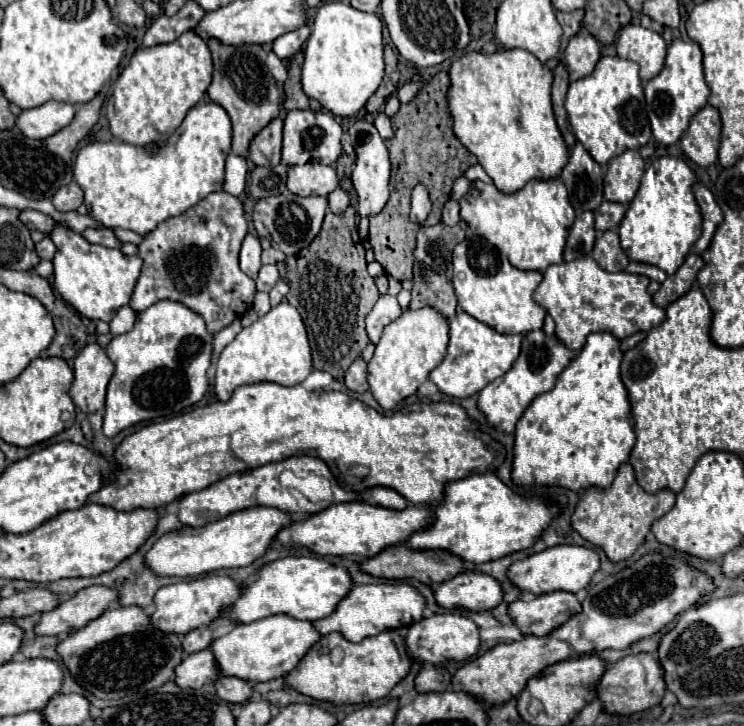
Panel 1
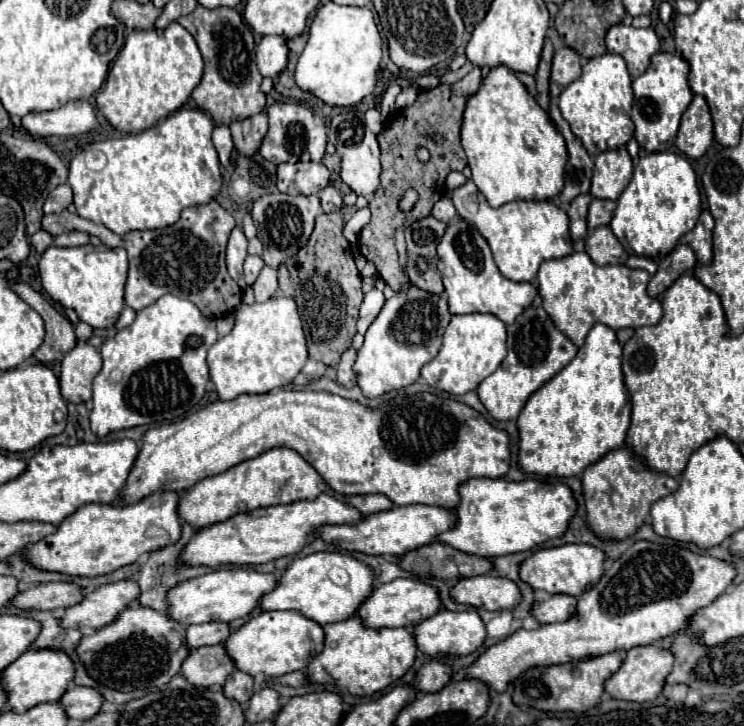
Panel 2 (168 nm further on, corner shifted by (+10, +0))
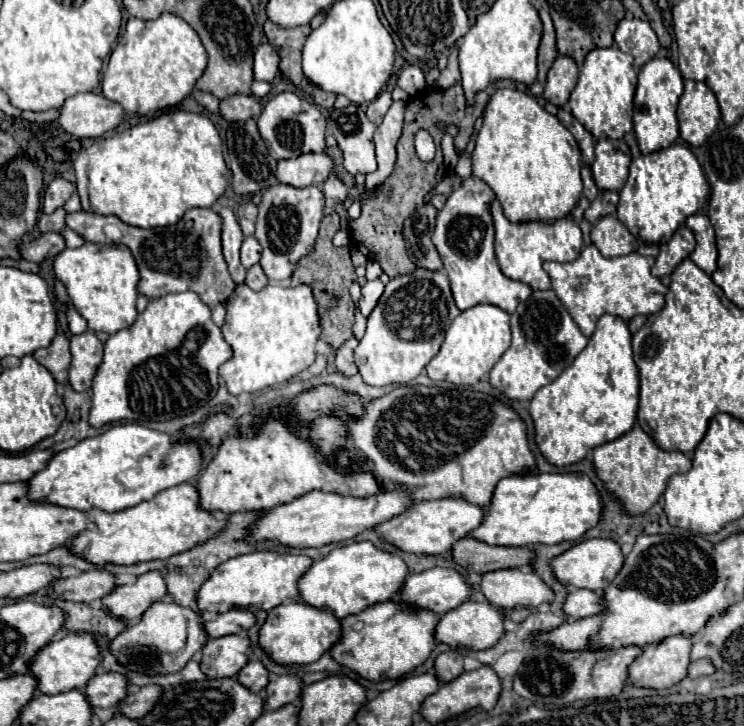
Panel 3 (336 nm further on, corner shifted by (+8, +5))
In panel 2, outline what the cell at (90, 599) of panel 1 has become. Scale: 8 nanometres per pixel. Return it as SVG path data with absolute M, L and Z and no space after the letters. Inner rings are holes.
M124 579L108 585L100 585L98 589L84 595L78 605L66 609L60 619L60 627L64 629L100 629L116 619L116 615L138 597L136 581Z

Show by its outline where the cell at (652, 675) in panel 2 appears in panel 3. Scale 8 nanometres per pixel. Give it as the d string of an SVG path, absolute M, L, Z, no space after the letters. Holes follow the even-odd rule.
M670 636L658 644L648 644L630 666L628 682L646 688L670 688L688 674L690 636Z

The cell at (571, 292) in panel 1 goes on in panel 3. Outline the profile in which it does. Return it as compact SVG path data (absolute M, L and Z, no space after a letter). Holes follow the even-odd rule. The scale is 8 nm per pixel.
M590 244L582 250L578 260L566 264L546 262L544 270L552 280L552 290L566 306L566 310L572 314L582 334L592 336L592 332L596 330L596 322L602 314L612 314L630 320L638 314L648 316L662 310L668 288L662 284L658 276L652 276L650 272L652 266L654 266L652 256L640 256L638 252L632 252L626 256L604 258L598 252L598 248Z

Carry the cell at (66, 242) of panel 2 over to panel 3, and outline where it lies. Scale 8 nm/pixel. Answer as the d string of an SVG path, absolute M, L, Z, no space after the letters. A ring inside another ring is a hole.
M50 232L50 234L40 234L36 240L22 242L20 244L20 256L24 260L40 264L40 262L44 262L48 258L54 258L64 248L66 248L64 238L60 234L56 234L56 232Z

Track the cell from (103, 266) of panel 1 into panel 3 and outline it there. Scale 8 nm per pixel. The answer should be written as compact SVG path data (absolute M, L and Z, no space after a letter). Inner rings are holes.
M86 242L80 248L66 248L54 260L56 278L64 282L70 300L74 302L78 314L88 322L88 328L94 332L114 334L122 328L134 324L136 298L138 298L138 282L140 272L134 262L132 252L122 244L100 246Z

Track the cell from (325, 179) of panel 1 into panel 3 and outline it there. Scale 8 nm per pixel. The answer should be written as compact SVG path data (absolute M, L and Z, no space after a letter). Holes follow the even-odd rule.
M324 152L320 154L300 154L292 160L280 160L276 178L282 184L304 188L310 184L322 184L332 172L332 158Z

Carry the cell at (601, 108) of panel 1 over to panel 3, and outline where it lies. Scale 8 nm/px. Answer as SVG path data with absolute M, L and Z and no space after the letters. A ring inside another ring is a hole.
M608 46L592 50L584 66L580 70L578 84L570 96L570 112L576 116L576 120L596 138L622 138L626 132L632 130L632 108L634 108L634 92L638 74L632 66L632 56L620 52L620 48Z

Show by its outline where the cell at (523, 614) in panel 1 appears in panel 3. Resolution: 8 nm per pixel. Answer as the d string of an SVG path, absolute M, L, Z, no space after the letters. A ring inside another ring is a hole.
M572 590L564 602L566 616L578 620L604 612L604 598L592 590Z

